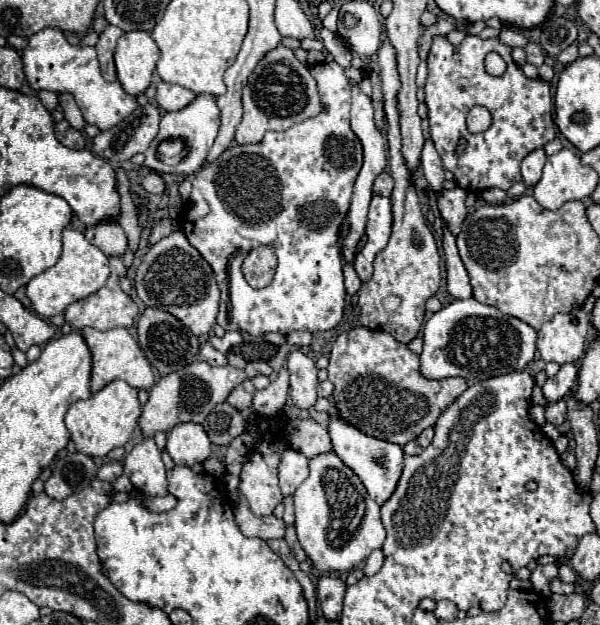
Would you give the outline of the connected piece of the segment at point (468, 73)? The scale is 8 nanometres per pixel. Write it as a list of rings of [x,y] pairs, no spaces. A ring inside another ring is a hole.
[[[437,36],[429,50],[429,76],[425,84],[425,104],[429,108],[429,124],[431,124],[431,140],[435,142],[437,152],[441,154],[443,166],[453,172],[455,182],[459,188],[467,192],[483,192],[487,188],[501,188],[509,190],[515,182],[521,182],[519,164],[521,160],[537,150],[543,148],[547,142],[555,138],[555,122],[553,122],[553,98],[549,82],[545,80],[531,80],[525,78],[525,74],[519,70],[519,66],[511,60],[511,48],[501,44],[499,40],[481,40],[479,36],[465,36],[465,40],[459,46],[453,46],[447,38]],[[489,52],[499,52],[501,58],[507,62],[507,70],[503,76],[489,76],[485,74],[483,58]],[[473,106],[485,106],[491,112],[491,126],[481,134],[471,134],[467,130],[465,118]],[[459,138],[467,138],[467,150],[461,156],[455,156],[455,146]]]

